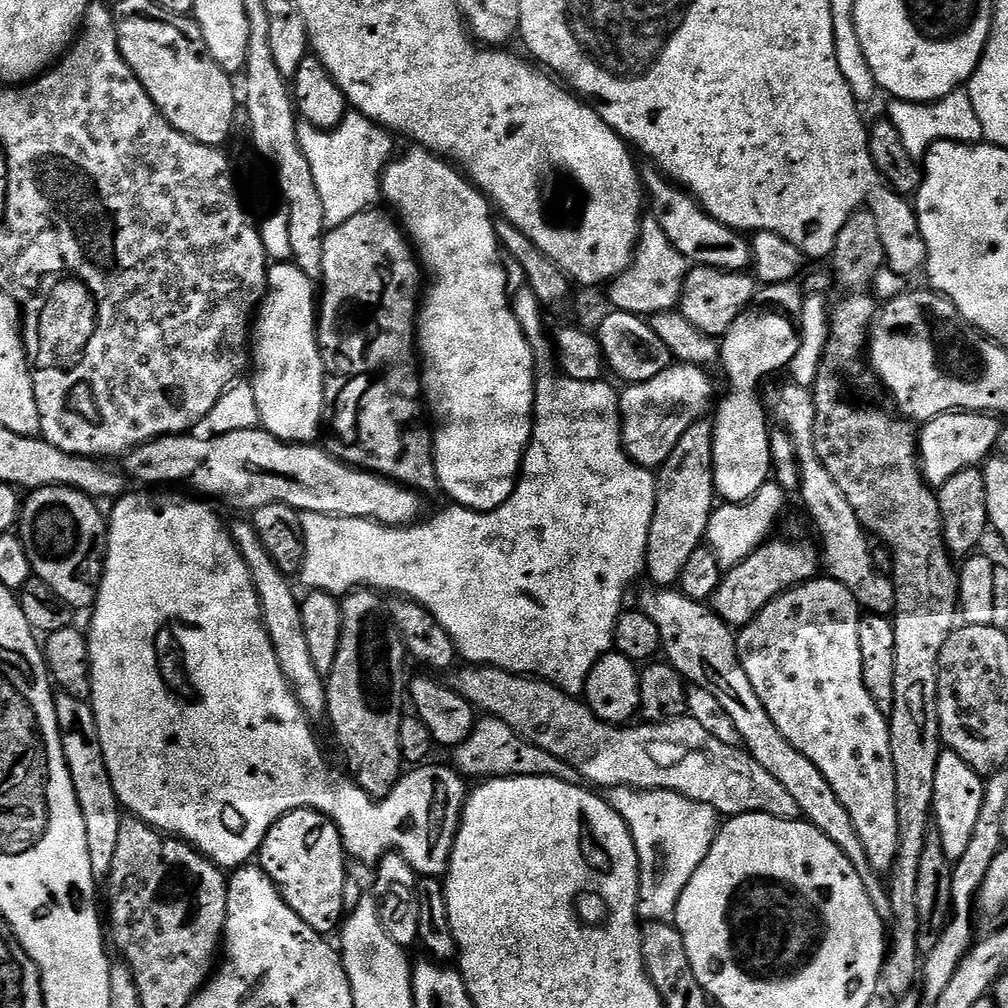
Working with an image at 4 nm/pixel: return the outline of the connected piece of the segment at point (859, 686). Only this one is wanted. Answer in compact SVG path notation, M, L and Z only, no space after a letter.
M831 578L807 580L804 584L797 584L795 588L788 589L781 596L775 596L749 624L743 625L736 636L736 649L742 662L742 670L746 670L746 678L750 678L750 686L754 686L754 694L758 694L762 706L766 706L766 714L770 714L774 726L778 726L782 738L786 738L786 742L790 742L794 750L810 758L810 762L814 762L814 766L822 770L822 778L830 782L830 790L838 794L838 802L846 806L846 814L850 814L850 822L854 822L854 830L858 830L858 838L862 842L862 850L866 850L868 864L877 874L887 874L892 871L892 863L898 854L898 804L894 790L894 762L890 750L888 717L882 714L882 710L878 710L874 698L870 698L862 682L862 652L858 650L858 622L861 615L862 609L854 594L850 594L850 590L846 590L846 586L842 586L837 580Z

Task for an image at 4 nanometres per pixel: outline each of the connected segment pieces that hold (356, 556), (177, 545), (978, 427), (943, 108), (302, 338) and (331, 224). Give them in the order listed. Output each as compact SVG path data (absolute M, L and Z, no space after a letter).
M553 372L536 377L532 436L528 440L527 450L524 451L524 461L520 463L516 488L510 494L510 498L502 502L502 506L489 512L474 512L471 508L448 506L452 508L438 513L433 520L425 519L406 528L389 528L387 524L380 524L377 520L302 512L300 521L304 531L304 564L300 567L298 580L305 584L305 589L328 592L337 598L361 586L379 590L381 593L396 592L392 594L421 604L440 623L442 630L450 634L450 638L456 644L457 653L463 659L465 656L469 665L497 667L516 675L530 675L558 685L563 692L581 695L590 670L601 657L613 651L616 643L616 623L626 608L624 595L627 594L628 587L645 571L650 526L656 509L656 478L653 469L641 468L639 464L634 463L624 448L624 440L620 436L620 398L617 389L612 389L610 385L604 384L605 382L578 382L574 378Z
M138 490L138 491L142 491L142 492L132 492L132 491L129 491L129 492L128 492L128 493L127 493L127 494L125 494L125 495L123 495L123 496L121 496L121 497L119 497L119 499L117 499L117 500L116 500L116 501L115 501L115 503L113 503L113 504L112 504L112 505L111 505L111 508L112 508L112 507L113 507L113 508L112 508L112 516L111 516L111 512L110 512L110 515L109 515L109 516L108 516L108 517L107 517L107 520L106 520L106 544L107 544L107 540L108 540L108 556L107 556L107 552L106 552L106 555L105 555L105 556L104 556L104 557L103 557L103 560L102 560L102 575L101 575L101 576L100 576L100 577L99 577L99 580L98 580L98 591L97 591L97 594L96 594L96 603L95 603L95 605L94 605L94 607L93 607L93 608L92 608L92 609L91 609L91 612L90 612L90 615L92 615L92 629L90 629L90 630L89 630L89 629L87 629L87 632L86 632L86 635L87 635L87 637L88 637L88 660L89 660L89 661L90 661L90 662L91 662L91 664L92 664L92 694L91 694L91 697L90 697L90 703L91 703L91 705L92 705L92 713L93 713L93 714L94 714L94 718L95 718L95 719L96 719L96 725L97 725L97 726L98 726L98 738L99 738L99 739L100 739L100 745L101 745L101 746L102 746L102 754L103 754L103 755L104 755L104 761L105 761L105 762L106 762L106 770L107 770L107 771L108 771L108 773L109 773L109 774L110 774L110 782L111 782L111 783L112 783L112 785L113 785L113 786L114 786L114 794L115 794L115 795L116 795L116 796L117 796L117 797L118 797L118 799L119 799L119 800L120 800L120 807L121 807L121 809L124 809L124 810L127 810L127 811L128 811L128 808L129 808L129 810L130 810L130 811L132 811L132 812L129 812L129 813L131 813L131 815L132 815L132 816L133 816L133 817L135 817L135 819L138 819L138 820L145 820L145 822L147 822L147 823L148 823L148 825L150 825L150 827L151 827L151 828L157 828L157 830L158 830L158 831L160 831L160 832L166 832L166 833L168 833L168 835L170 835L170 836L174 836L174 837L176 837L176 839L177 839L177 840L185 840L185 842L187 842L187 844L191 844L191 845L192 845L192 847L194 847L194 848L197 848L197 849L198 849L198 850L199 850L199 851L200 851L200 852L201 852L201 853L202 853L202 855L203 855L203 856L205 856L205 858L207 858L207 860L213 860L213 861L214 861L214 862L215 862L215 864L216 864L216 865L217 865L217 866L219 866L219 868L221 868L221 870L235 870L235 869L237 869L237 868L239 868L239 867L241 867L241 866L244 866L244 865L247 865L247 864L248 864L248 863L249 863L249 861L251 861L251 860L248 860L248 859L250 859L250 858L251 858L251 856L252 856L252 859L253 859L253 857L255 857L255 856L256 856L256 855L257 855L257 853L259 853L259 850L260 850L260 844L261 844L261 842L262 842L262 841L264 841L264 839L265 839L265 838L266 838L266 834L267 834L267 833L268 833L268 831L269 831L269 830L270 830L270 826L271 826L271 825L272 825L272 823L274 823L274 821L276 821L276 820L277 820L277 819L278 819L278 818L282 818L282 817L283 817L283 816L285 816L285 815L286 815L286 813L287 813L287 812L293 812L293 811L294 811L294 810L298 810L298 809L299 809L299 808L313 808L313 809L314 809L314 810L318 810L318 811L319 811L319 812L320 812L320 813L322 813L322 814L323 814L323 815L324 815L324 816L328 816L328 817L330 817L330 818L331 818L331 819L332 819L332 820L333 820L333 822L335 822L335 824L336 824L336 829L337 829L337 830L339 830L339 831L340 831L340 837L342 837L342 838L343 838L343 839L344 839L344 850L345 850L345 853L347 853L347 855L348 855L348 856L349 856L349 857L351 857L351 859L352 859L352 856L353 856L353 858L354 858L354 859L356 859L356 860L361 860L361 862L362 862L362 863L364 863L364 864L368 864L368 866L372 866L372 865L375 865L375 863L376 863L376 861L378 861L378 860L381 860L381 859L382 859L382 857L384 857L384 855L385 855L385 854L386 854L386 853L388 853L388 852L399 852L399 853L400 853L400 856L401 856L401 857L402 857L402 858L406 858L406 862L410 862L410 866L411 866L411 867L412 867L412 869L414 869L414 870L415 870L415 872L416 872L416 874L417 874L417 877L420 877L420 878L440 878L440 877L443 877L443 875L444 875L444 873L445 873L445 871L446 871L446 865L447 865L447 862L448 862L448 859L449 859L449 858L450 858L450 854L451 854L451 853L452 853L452 843L454 843L454 841L455 841L455 840L456 840L456 831L458 831L458 829L459 829L459 828L460 828L460 814L461 814L461 812L463 812L463 811L464 811L464 802L465 802L465 799L466 799L466 787L465 787L465 788L464 788L464 784L466 784L466 780L465 780L465 777L463 777L463 776L461 776L461 775L460 775L460 773L459 773L459 772L457 772L457 771L456 771L456 769L455 769L455 768L453 768L453 767L451 767L451 766L449 766L449 765L448 765L448 764L447 764L447 763L444 763L444 764L445 764L445 765L444 765L444 764L440 764L440 765L436 765L436 764L424 764L424 763L421 763L421 764L420 764L420 765L419 765L419 766L416 766L416 767L420 767L420 766L421 766L421 768L416 768L416 769L414 769L414 770L413 770L413 772L408 772L408 771L405 771L405 772L404 772L404 773L403 773L403 775L401 775L401 777L400 777L400 779L399 779L399 780L397 780L397 781L396 781L396 783L395 783L395 784L393 784L393 785L392 785L392 787L391 787L391 788L389 788L389 790L388 790L388 795L386 795L386 796L381 796L381 797L379 797L379 799L376 799L376 798L373 798L373 797L371 797L371 796L369 796L369 795L368 795L368 793L367 793L367 792L365 792L365 791L364 791L364 789L363 789L363 788L361 788L361 787L360 787L360 785L359 785L359 784L357 784L357 783L356 783L356 781L355 781L355 779L353 779L353 777L352 777L352 776L351 776L351 775L348 775L348 776L343 776L343 774L342 774L342 773L340 773L340 772L339 772L339 770L338 770L338 769L336 769L336 768L331 768L331 766L330 766L330 765L328 765L328 760L327 760L327 758L326 758L326 757L324 757L324 752L323 752L323 750L322 750L322 749L320 749L320 744L319 744L319 742L318 742L318 741L316 741L316 736L315 736L315 734L314 734L314 733L312 733L312 728L311 728L311 726L312 726L312 727L313 727L313 725L312 725L312 724L311 724L311 723L310 723L310 720L309 720L309 717L307 717L307 716L305 716L305 715L304 715L304 708L303 708L303 707L302 707L302 705L300 705L300 703L299 703L299 702L298 702L298 701L296 701L296 696L295 696L295 695L294 695L294 694L293 694L293 693L292 693L292 687L291 687L291 685L289 685L289 684L288 684L288 683L287 683L287 682L286 682L286 678L285 678L285 677L284 677L284 675L283 675L283 674L282 674L282 666L278 666L278 658L277 658L277 657L276 657L276 655L275 655L275 654L274 654L274 646L273 646L273 645L272 645L272 643L271 643L271 642L270 642L270 634L269 634L269 633L268 633L268 631L267 631L267 630L266 630L266 626L265 626L265 625L264 625L264 615L263 615L263 614L262 614L262 606L261 606L261 605L260 605L260 599L259 599L259 598L258 598L258 594L257 594L257 593L256 593L256 587L255 587L255 586L254 586L254 582L253 582L253 581L252 581L252 579L251 579L251 578L250 578L250 570L249 570L249 569L248 569L248 567L247 567L247 566L246 566L246 562L245 562L245 561L244 561L244 559L243 559L243 558L242 558L242 554L241 554L241 553L240 553L240 551L238 551L238 550L237 550L237 549L236 549L236 544L235 544L235 543L234 543L234 542L233 542L233 541L232 541L232 534L231 534L231 531L229 531L229 529L228 529L228 528L227 528L227 527L226 527L226 524L225 524L225 528L224 528L224 524L223 524L223 522L222 522L222 521L220 521L220 516L219 516L219 514L218 514L218 513L216 513L216 512L215 512L215 510L214 510L214 509L212 509L212 508L211 508L211 506L210 506L210 505L208 505L208 504L203 504L203 502L204 502L204 503L208 503L208 502L205 502L205 501L204 501L204 500L203 500L203 499L200 499L200 500L201 500L201 501L200 501L200 500L183 500L183 498L182 498L182 497L180 497L180 496L151 496L151 494L150 494L150 493L148 493L148 492L151 492L151 491L148 491L148 490Z
M947 412L927 421L918 432L918 459L925 481L939 490L954 474L983 465L998 442L1002 424L996 420L995 415L982 412Z
M957 90L946 94L941 100L926 104L917 104L911 100L893 99L886 112L886 119L898 130L902 138L902 146L906 146L906 154L914 161L923 161L924 156L938 142L953 140L959 144L978 144L984 140L982 122L978 122L978 114L974 114L974 102L970 102L970 94L966 90Z
M273 263L268 270L268 290L254 316L254 351L250 356L253 372L250 383L254 390L254 399L258 402L258 414L264 431L288 444L312 444L320 432L320 420L322 424L326 416L324 363L320 357L320 344L316 340L317 323L317 285L309 276L302 274L296 264Z
M350 110L331 132L319 132L314 126L301 123L296 134L300 150L306 162L310 162L314 186L318 186L322 207L326 210L324 223L328 228L337 228L342 226L342 222L350 222L354 214L369 211L375 205L372 203L381 199L380 178L393 155L394 136L387 128L360 112Z

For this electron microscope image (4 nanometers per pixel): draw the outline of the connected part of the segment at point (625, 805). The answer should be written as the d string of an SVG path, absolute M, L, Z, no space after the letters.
M609 788L606 799L626 822L638 850L640 901L636 907L637 917L644 922L671 921L682 890L686 890L694 870L702 866L716 840L717 812L708 804L696 804L682 794L661 788L653 792L642 792L639 788Z

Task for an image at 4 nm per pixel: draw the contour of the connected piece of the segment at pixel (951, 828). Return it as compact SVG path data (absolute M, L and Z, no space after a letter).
M941 751L934 774L932 820L935 832L942 838L942 850L946 850L948 860L955 862L962 858L962 854L966 854L966 849L970 847L970 837L974 835L974 825L982 810L985 783L985 777L979 776L970 765L962 762L958 754Z

